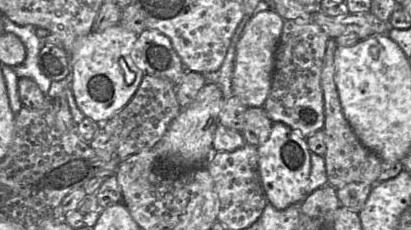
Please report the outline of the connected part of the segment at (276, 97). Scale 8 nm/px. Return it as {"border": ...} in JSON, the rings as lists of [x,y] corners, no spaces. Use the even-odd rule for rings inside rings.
{"border":[[[285,20],[276,47],[272,86],[263,108],[273,123],[283,123],[304,138],[324,128],[321,75],[328,39],[311,20]]]}

